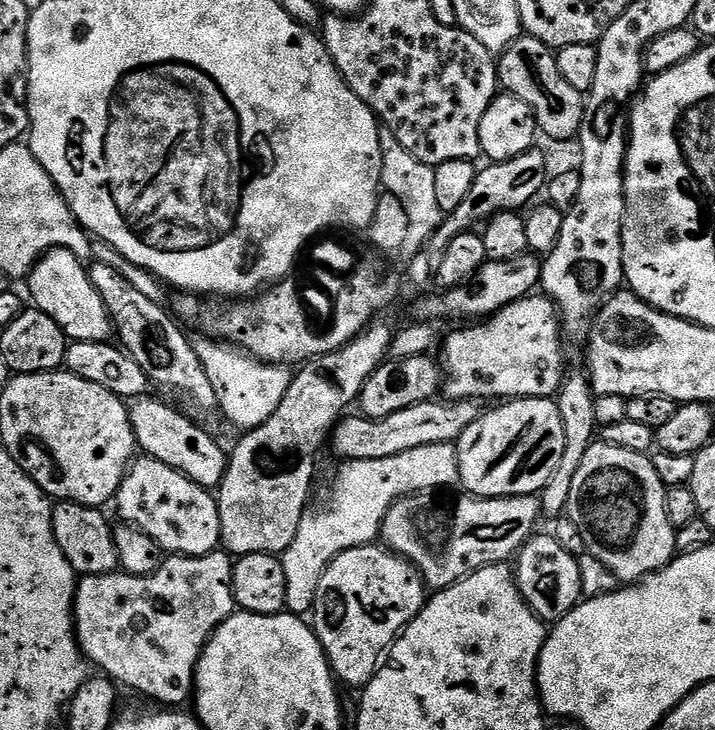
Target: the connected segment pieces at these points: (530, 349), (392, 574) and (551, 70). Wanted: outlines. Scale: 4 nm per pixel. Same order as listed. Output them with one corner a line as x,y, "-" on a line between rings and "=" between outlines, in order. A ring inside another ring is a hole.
533,294
531,296
524,296
518,302
514,302
510,306
506,306
489,317
485,322
476,322
473,328
460,328
457,332
452,332
443,337
442,347
439,349
438,355
439,363
442,365
442,372
446,379
442,384
442,392
449,401
456,400
471,400
473,402
481,402
480,400
492,400
495,396
504,396
500,398
527,398
530,396
542,396
545,398
555,397
556,393
560,391
561,384
564,383
566,369
564,369
564,344
560,341
562,337
562,321
558,315
558,309
547,296
543,294
=
383,546
351,548
334,558
334,562
322,574
322,582
318,582
318,594
310,613
310,627
322,646
333,677
341,685
349,684
350,687
360,690
372,681
397,636
424,608
424,592
426,593
426,585
420,573
407,560
403,560
395,552
389,552
=
522,34
510,47
499,53
496,79
507,95
522,98
536,119
536,127
552,140
575,141
580,134
586,107
585,93
574,90
558,71
558,62
548,45
533,36

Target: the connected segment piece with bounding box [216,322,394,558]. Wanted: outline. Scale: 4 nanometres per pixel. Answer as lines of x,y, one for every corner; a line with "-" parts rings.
373,322
354,339
349,340
348,344
342,345
340,349
328,352
324,356
315,356
295,369
290,386
286,390
286,398
282,398
282,402
278,406
278,410
274,410
274,414
270,414
270,418
266,418
266,422
262,422
262,426
245,431
244,436
236,444
236,449
231,449
228,458
228,469
222,478
218,489
218,514
220,515
220,543
223,551
231,554
233,557
239,558
246,554
270,554
271,556
282,554
290,546
290,542
294,542
294,534
298,534
298,526
302,522
302,514
310,507
308,495
312,492
312,479
316,476
316,451
320,448
320,443
325,443
326,437
331,433
337,422
349,411
348,408
357,403
360,398
362,386
366,386
366,378
370,378
370,374
374,374
374,370
378,370
378,366
384,363
388,357
388,347
390,347
394,328
386,324
387,322

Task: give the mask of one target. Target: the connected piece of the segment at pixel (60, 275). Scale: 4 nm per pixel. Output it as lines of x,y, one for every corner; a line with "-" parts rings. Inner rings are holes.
51,248
33,266
32,271
26,277
26,283
28,283
28,292
32,295
31,303
39,308
40,311
45,312
50,318
54,318
54,322
58,322
58,326
63,330
64,335
68,337
69,341
107,341
113,335
112,320
108,317
108,311
98,294
98,290
94,290
94,286
90,282
85,261
79,260
70,250
66,250
65,248

